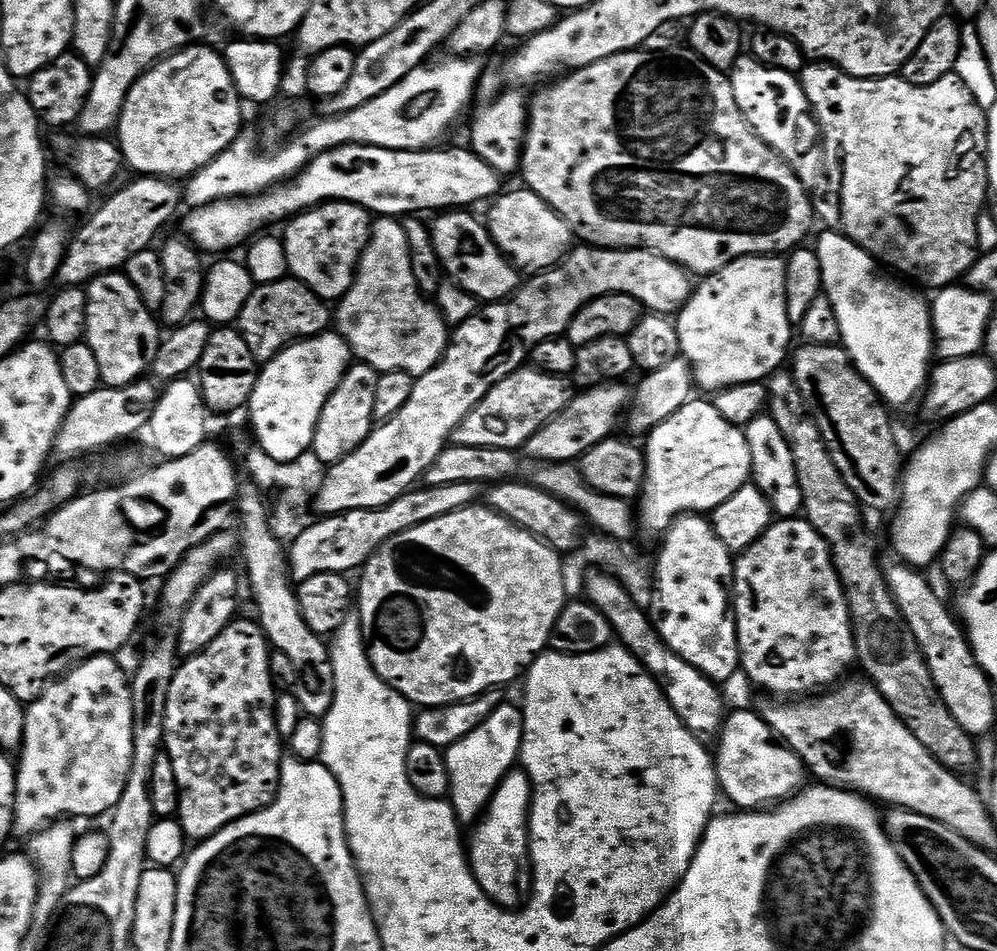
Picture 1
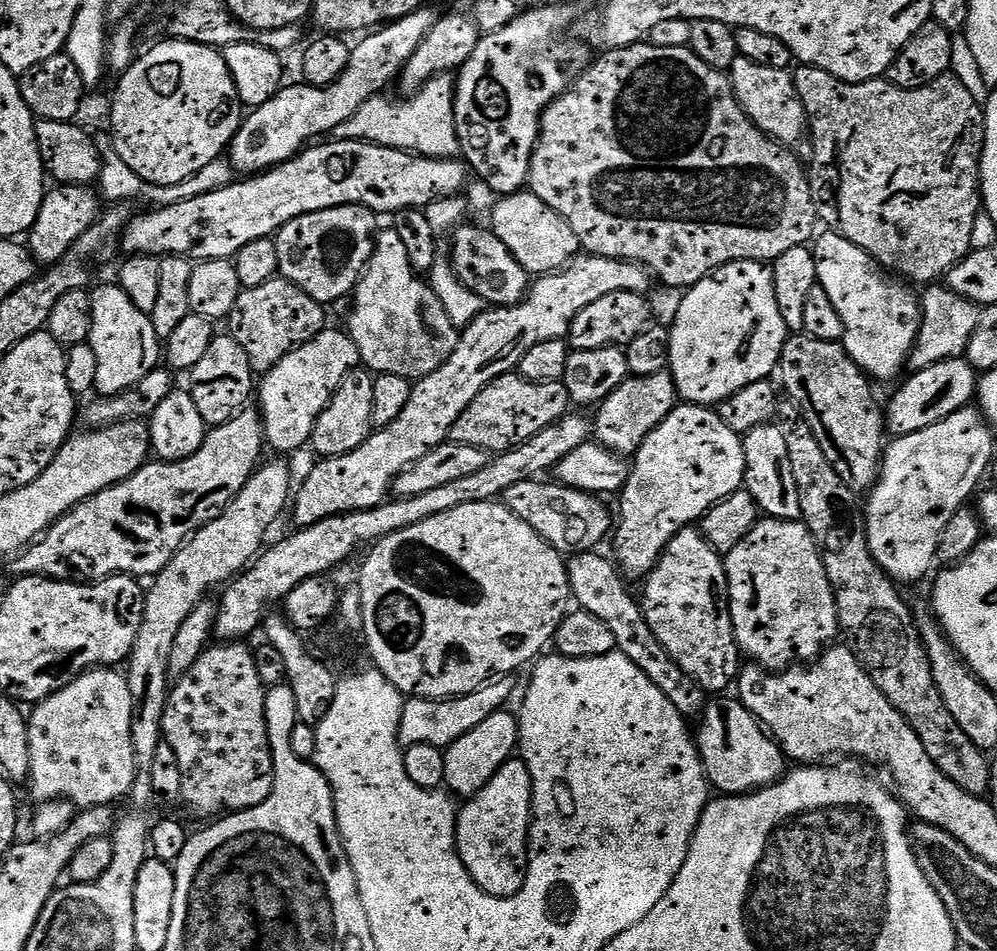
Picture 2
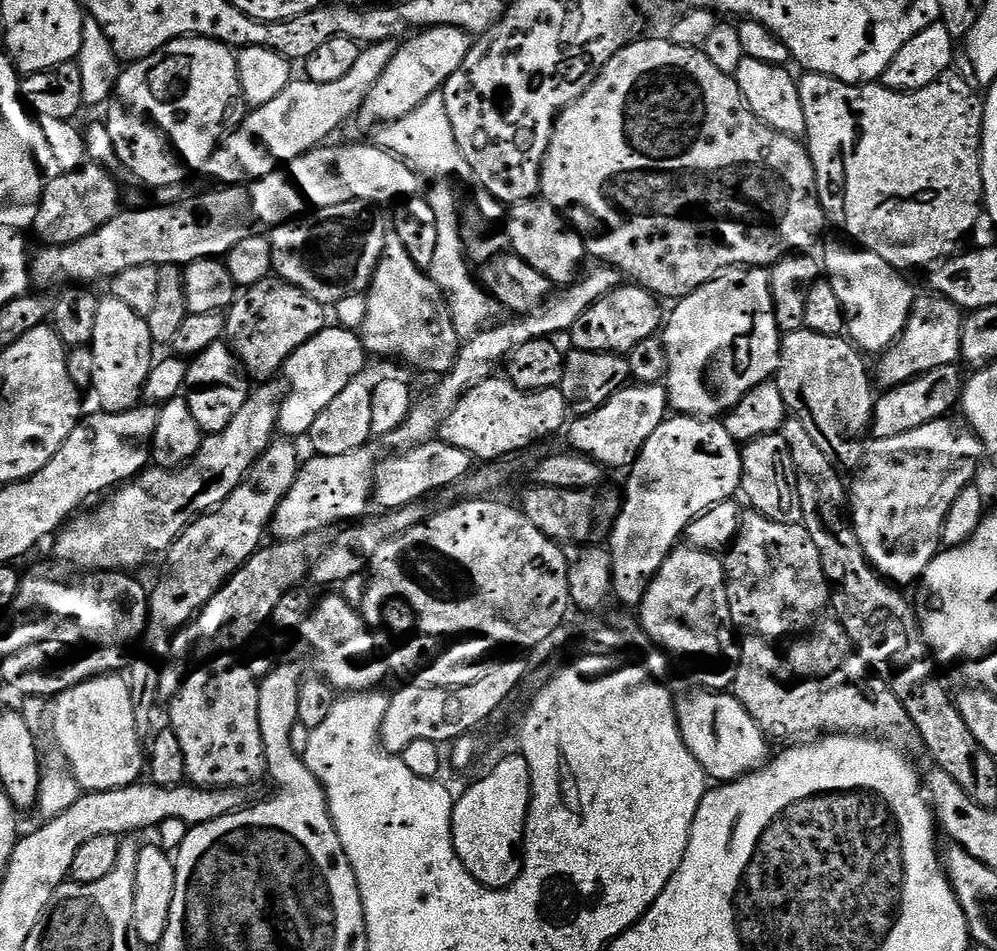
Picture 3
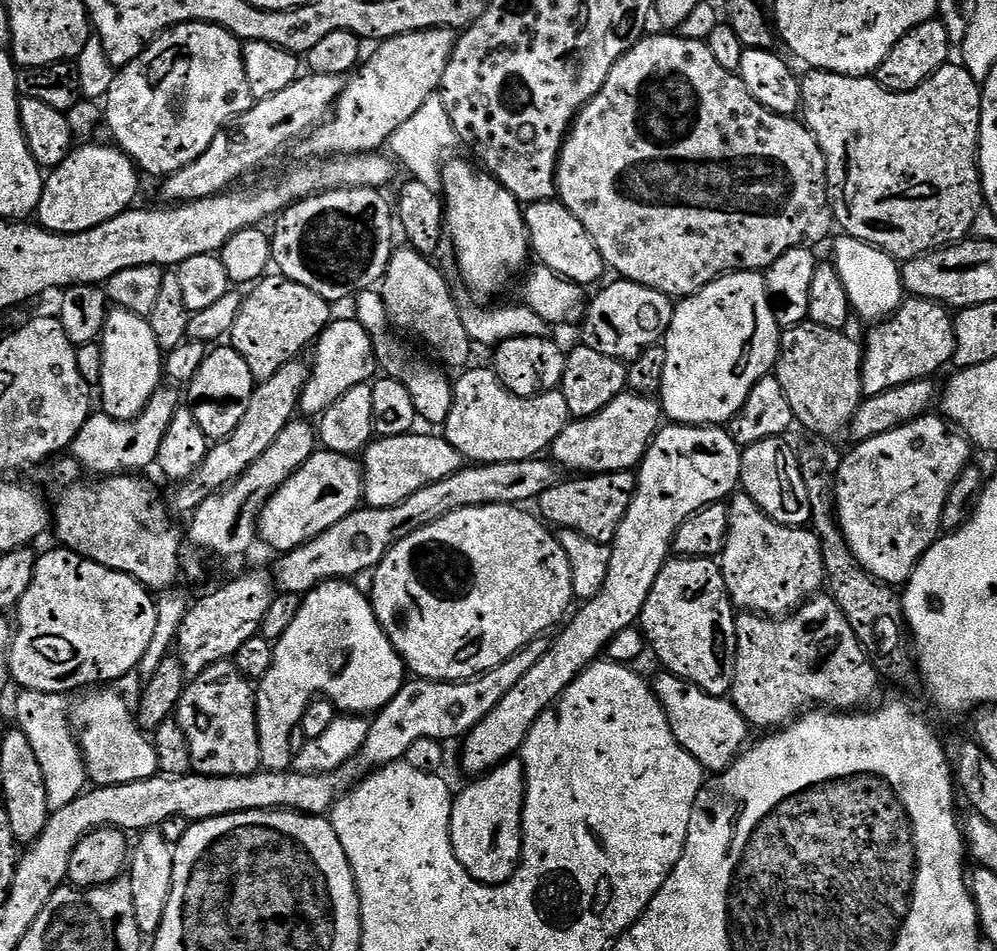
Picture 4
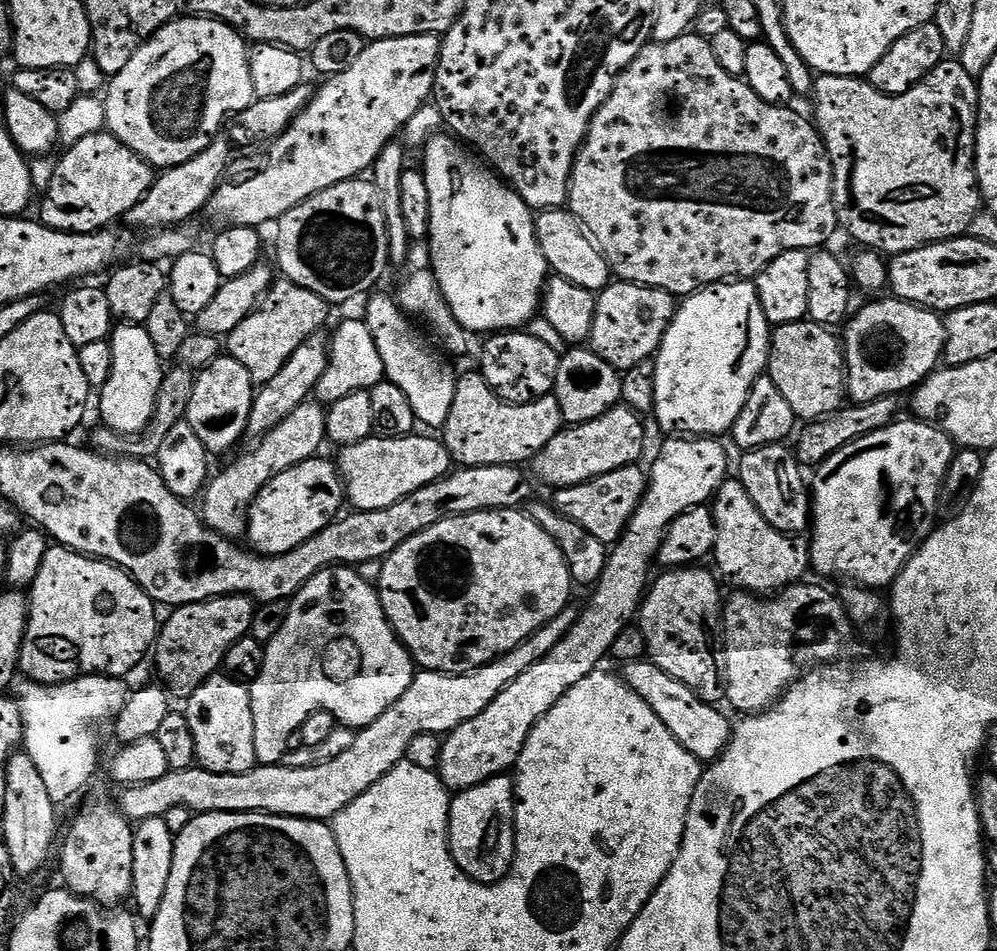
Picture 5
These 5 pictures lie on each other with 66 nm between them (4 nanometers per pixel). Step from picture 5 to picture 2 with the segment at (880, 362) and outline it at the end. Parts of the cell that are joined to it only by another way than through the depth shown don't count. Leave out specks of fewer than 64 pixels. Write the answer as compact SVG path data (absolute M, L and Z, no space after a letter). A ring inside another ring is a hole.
M928 286L923 292L920 300L920 333L916 335L916 344L912 347L912 354L907 362L907 367L912 372L934 366L934 362L942 362L955 356L963 357L968 351L968 343L980 317L980 308L977 305L954 294L946 286Z

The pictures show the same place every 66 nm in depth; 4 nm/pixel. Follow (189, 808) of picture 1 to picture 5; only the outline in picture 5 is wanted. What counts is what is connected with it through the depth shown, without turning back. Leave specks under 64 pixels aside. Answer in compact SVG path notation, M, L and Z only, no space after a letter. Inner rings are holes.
M227 674L208 676L194 694L187 697L186 715L190 722L190 731L194 734L194 754L196 764L210 770L214 774L246 774L258 767L256 752L258 746L254 742L254 710L250 706L249 685Z

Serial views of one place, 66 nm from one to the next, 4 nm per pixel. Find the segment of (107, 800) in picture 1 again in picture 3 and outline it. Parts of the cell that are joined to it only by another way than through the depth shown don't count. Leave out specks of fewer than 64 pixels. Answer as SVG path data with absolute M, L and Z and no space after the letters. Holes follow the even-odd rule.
M123 675L96 676L61 692L51 704L52 740L60 747L68 763L67 771L81 790L118 790L141 779L146 768L146 752L142 744L140 748L141 729L136 722L128 682Z

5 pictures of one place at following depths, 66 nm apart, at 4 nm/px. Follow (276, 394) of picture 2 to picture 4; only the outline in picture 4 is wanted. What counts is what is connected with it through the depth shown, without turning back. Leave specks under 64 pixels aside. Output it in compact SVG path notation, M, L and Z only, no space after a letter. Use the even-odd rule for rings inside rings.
M355 318L333 319L314 341L315 348L316 353L310 359L308 381L300 396L299 406L299 411L308 418L319 417L327 408L334 406L334 402L338 402L346 390L354 390L354 386L369 383L373 379L372 371L376 372L378 368L372 338Z

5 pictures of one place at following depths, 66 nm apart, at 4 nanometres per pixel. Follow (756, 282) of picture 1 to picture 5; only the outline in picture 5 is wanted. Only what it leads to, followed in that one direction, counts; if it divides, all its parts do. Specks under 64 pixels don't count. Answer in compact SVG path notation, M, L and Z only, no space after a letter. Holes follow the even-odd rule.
M734 280L712 284L693 296L683 297L676 317L666 330L660 350L654 359L654 417L668 434L687 434L692 438L720 438L731 433L742 406L746 406L748 391L754 382L765 375L768 367L770 325L762 310L755 283Z

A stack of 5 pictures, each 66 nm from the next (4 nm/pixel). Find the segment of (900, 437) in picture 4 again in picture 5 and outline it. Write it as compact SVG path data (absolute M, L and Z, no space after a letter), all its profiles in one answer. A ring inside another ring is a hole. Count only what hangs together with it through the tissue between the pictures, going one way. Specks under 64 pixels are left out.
M919 418L912 420L897 419L882 430L874 430L874 434L866 434L835 452L828 460L815 469L816 477L810 480L810 503L812 514L810 517L810 564L824 576L845 576L845 581L861 585L873 590L887 589L900 577L904 564L930 535L938 524L938 509L940 507L940 487L944 485L944 475L950 466L954 455L954 441L948 433L935 424L929 424Z

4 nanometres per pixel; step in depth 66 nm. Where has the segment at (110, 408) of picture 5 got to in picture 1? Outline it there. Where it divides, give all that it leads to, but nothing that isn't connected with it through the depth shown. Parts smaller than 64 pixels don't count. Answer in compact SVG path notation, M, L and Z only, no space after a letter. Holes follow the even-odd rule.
M123 271L106 272L86 285L84 335L94 358L98 358L100 379L109 388L133 384L145 375L156 352L162 348L162 331L157 317L138 298L138 292Z

